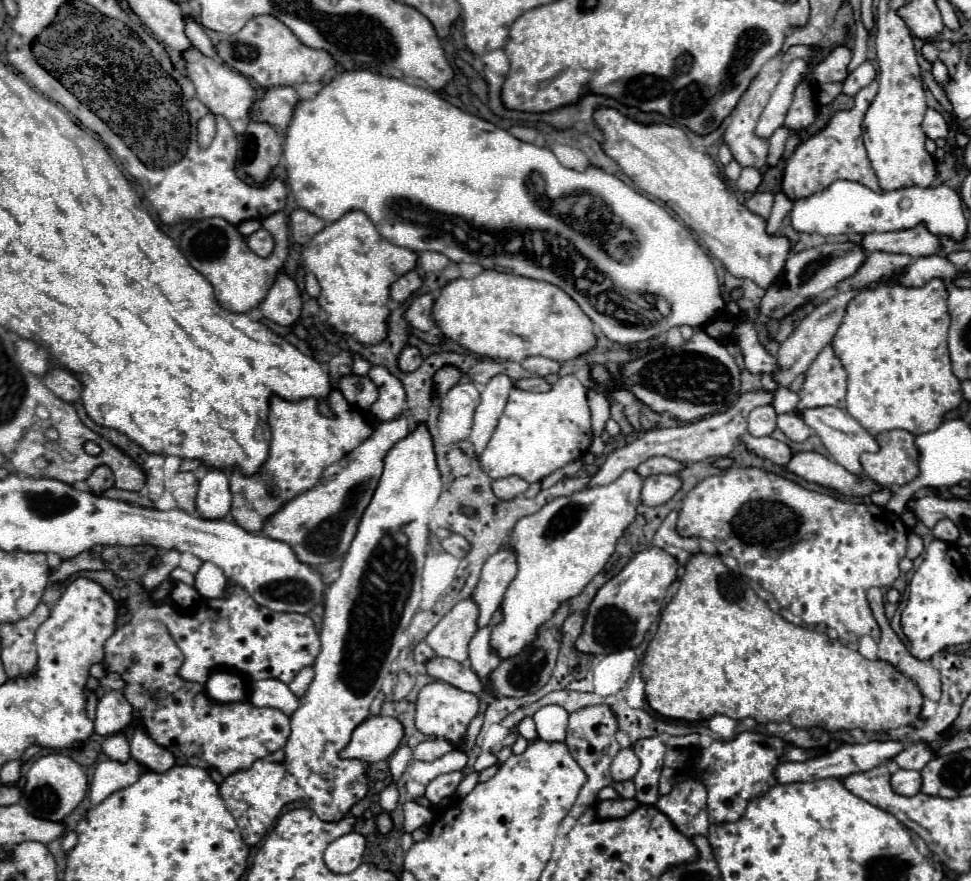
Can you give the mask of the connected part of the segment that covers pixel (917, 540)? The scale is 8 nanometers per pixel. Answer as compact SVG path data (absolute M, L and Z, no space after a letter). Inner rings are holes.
M914 532L908 536L908 558L914 560L916 556L920 556L924 550L924 544L922 544L922 538L916 536Z

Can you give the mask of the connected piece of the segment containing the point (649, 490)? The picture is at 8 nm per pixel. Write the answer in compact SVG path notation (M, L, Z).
M658 474L658 476L648 476L644 478L642 486L642 504L646 506L660 506L668 502L678 490L682 482L678 476L672 474Z

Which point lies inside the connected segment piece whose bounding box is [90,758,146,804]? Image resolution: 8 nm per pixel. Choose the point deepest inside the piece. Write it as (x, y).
(110, 776)

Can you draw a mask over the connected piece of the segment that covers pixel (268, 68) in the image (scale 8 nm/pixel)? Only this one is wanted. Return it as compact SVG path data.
M274 16L252 18L240 32L232 36L222 36L216 46L216 56L230 64L234 70L252 78L262 88L274 86L296 86L302 82L320 82L322 76L336 66L336 60L324 52L304 46L280 20Z

